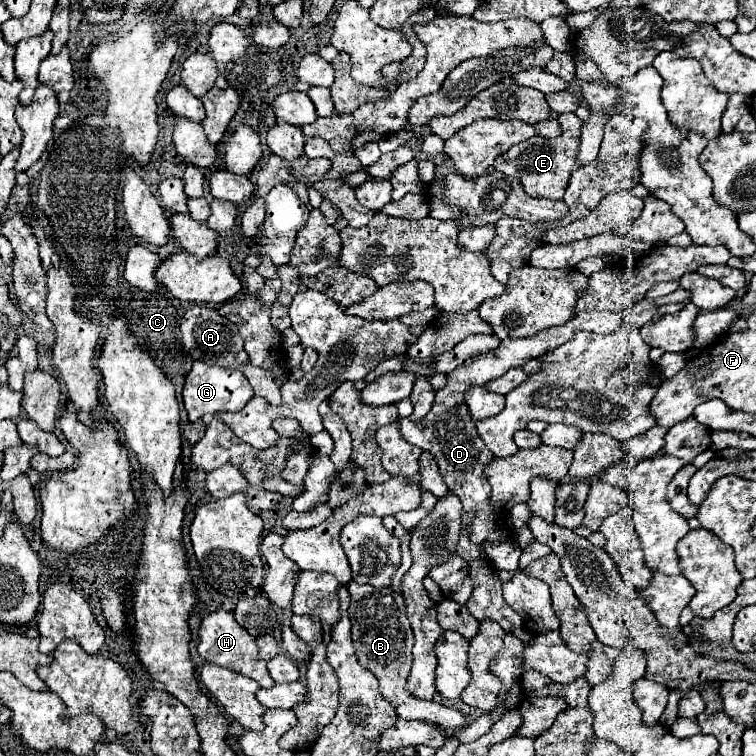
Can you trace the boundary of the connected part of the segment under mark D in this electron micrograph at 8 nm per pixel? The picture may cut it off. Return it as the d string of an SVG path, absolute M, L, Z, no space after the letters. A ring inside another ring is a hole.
M583 311L577 313L571 321L567 321L565 325L557 325L557 327L549 327L539 331L539 335L535 337L527 337L527 339L503 339L499 343L499 347L495 351L487 351L483 355L477 355L477 359L469 365L457 367L455 371L451 371L447 375L447 383L445 387L435 391L435 403L431 407L431 411L421 419L421 421L411 421L411 419L399 419L399 429L403 433L403 437L431 453L441 469L441 477L445 481L445 485L449 487L451 493L455 493L461 503L463 503L463 513L473 511L473 523L469 529L469 539L471 543L485 543L485 541L505 541L507 537L513 535L513 529L507 521L499 521L497 525L497 517L495 511L489 505L489 495L491 495L491 487L487 483L487 477L483 473L483 467L493 459L489 447L483 443L483 439L479 437L477 429L475 429L475 421L471 419L471 413L467 411L467 405L463 401L463 393L473 387L473 383L489 383L489 381L501 377L503 373L507 373L513 367L521 367L523 363L527 363L529 359L539 359L545 353L553 351L555 347L567 343L569 339L573 339L573 335L581 329L585 331L595 331L595 333L613 333L619 323L621 323L621 315L617 311Z

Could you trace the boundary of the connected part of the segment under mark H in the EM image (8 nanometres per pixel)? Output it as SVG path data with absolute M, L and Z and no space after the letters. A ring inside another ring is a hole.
M213 611L207 617L203 617L199 627L199 655L203 661L227 667L231 671L237 671L245 677L255 679L261 687L273 687L275 681L269 677L269 671L265 667L265 661L259 657L259 649L255 645L255 637L251 637L233 617L229 611Z

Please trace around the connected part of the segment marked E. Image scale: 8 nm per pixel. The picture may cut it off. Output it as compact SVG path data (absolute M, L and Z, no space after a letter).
M561 113L559 115L561 135L547 139L541 135L535 135L533 139L527 139L525 143L519 143L511 147L511 151L499 155L495 159L495 169L503 175L511 175L521 179L523 189L531 197L545 197L545 199L563 199L563 191L567 189L567 183L571 179L571 171L579 169L579 129L581 121L575 117L575 113Z

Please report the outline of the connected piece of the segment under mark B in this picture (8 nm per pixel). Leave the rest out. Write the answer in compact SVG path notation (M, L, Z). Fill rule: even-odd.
M351 581L347 585L351 593L351 607L349 607L349 619L353 623L351 637L353 645L357 649L359 663L373 671L381 685L381 695L387 697L387 701L395 707L397 715L405 721L427 721L443 731L455 731L463 725L467 725L467 717L457 711L455 707L445 707L435 701L421 701L405 691L405 679L411 669L411 647L413 647L413 631L409 627L405 601L401 593L395 593L391 587L371 587L371 585L359 585Z

